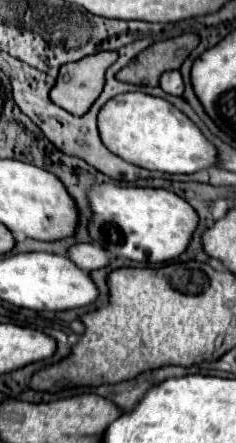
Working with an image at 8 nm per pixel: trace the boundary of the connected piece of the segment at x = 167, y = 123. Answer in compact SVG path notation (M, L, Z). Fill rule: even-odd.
M127 92L115 96L105 104L99 116L101 138L109 150L117 152L123 160L129 160L141 168L169 172L169 174L193 174L203 168L219 164L219 150L205 134L171 102L155 98L143 92Z

